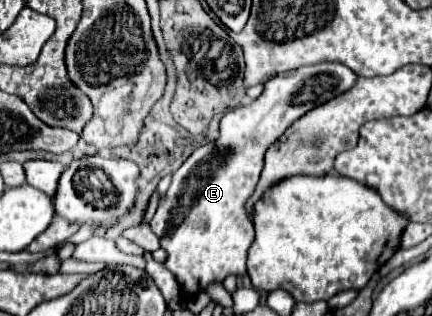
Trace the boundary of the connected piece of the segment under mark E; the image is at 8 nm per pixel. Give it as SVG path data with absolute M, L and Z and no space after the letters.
M320 62L274 76L266 82L260 98L224 114L220 120L220 138L214 142L212 154L210 146L200 146L172 174L168 194L150 220L150 228L168 252L164 266L176 276L184 300L204 292L214 280L222 282L228 274L238 276L246 272L254 226L246 218L244 202L258 184L266 148L276 142L294 120L314 106L344 94L356 80L358 74L342 62Z

